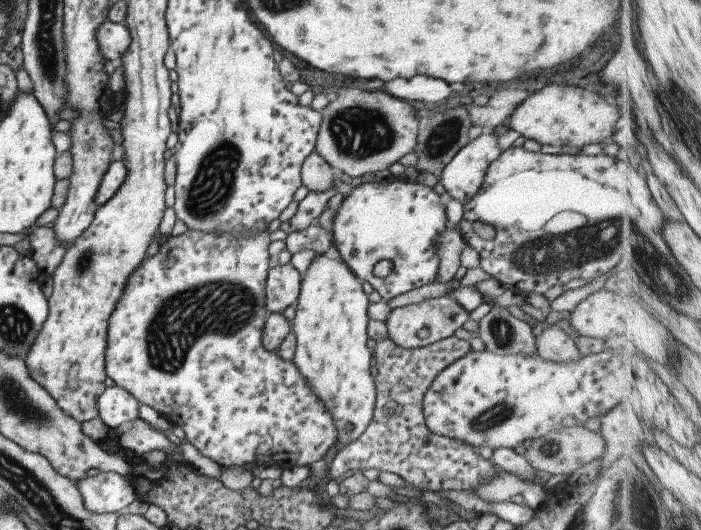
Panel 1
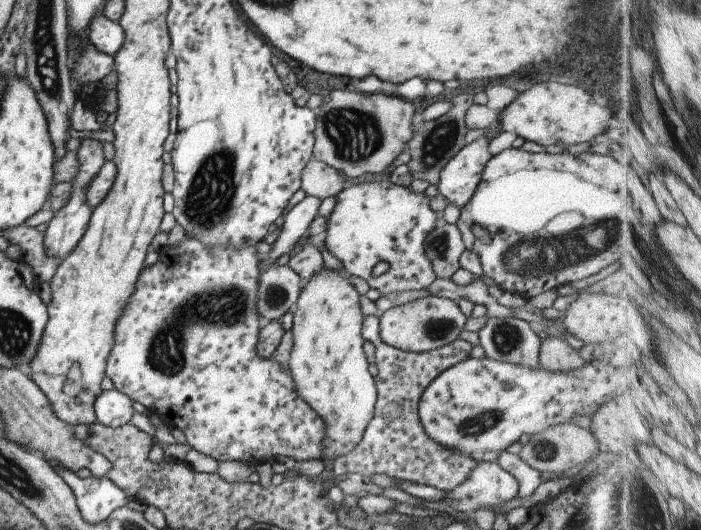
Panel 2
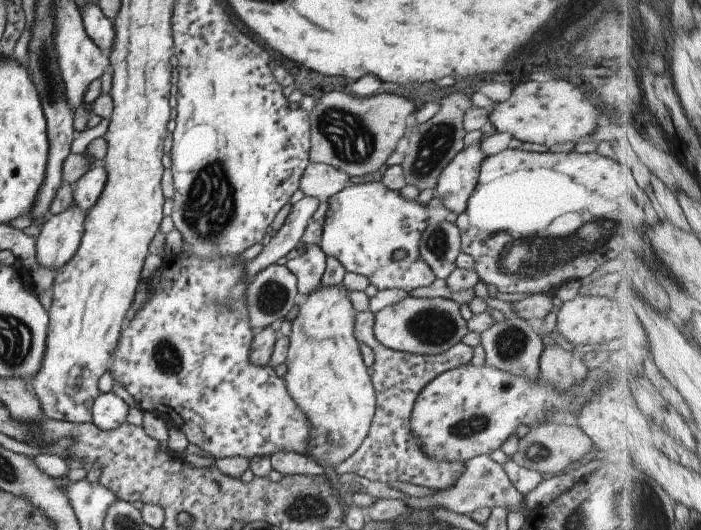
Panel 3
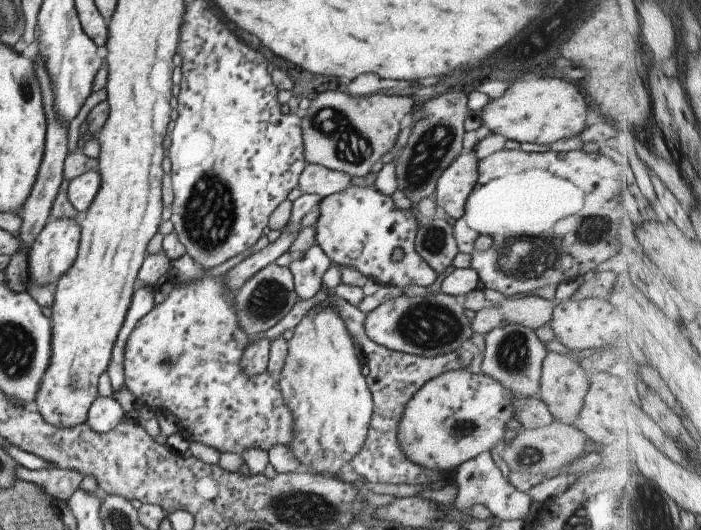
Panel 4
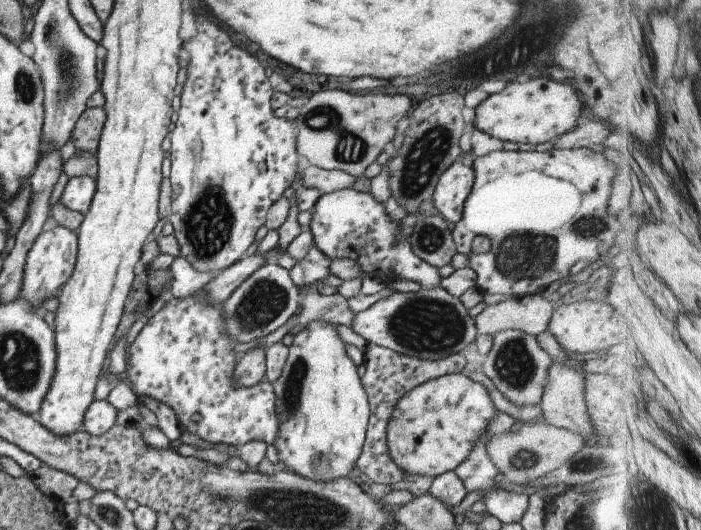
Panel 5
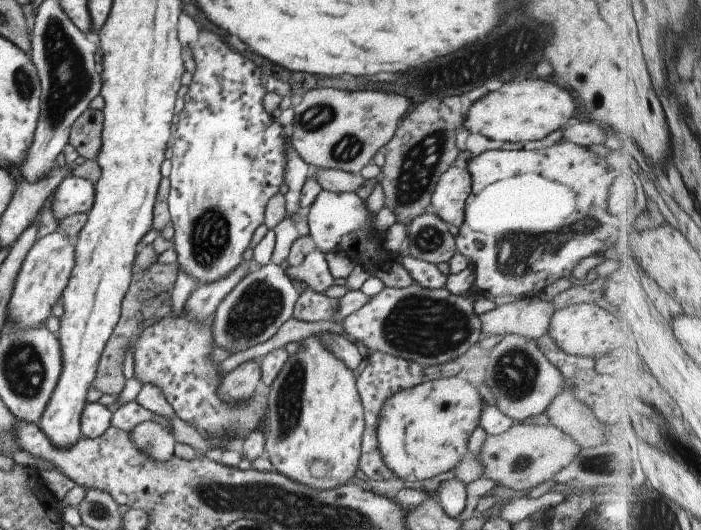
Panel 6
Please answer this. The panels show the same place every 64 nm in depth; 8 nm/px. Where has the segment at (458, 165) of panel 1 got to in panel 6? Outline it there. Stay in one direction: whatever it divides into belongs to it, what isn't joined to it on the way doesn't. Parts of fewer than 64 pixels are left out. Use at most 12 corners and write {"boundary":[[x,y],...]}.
{"boundary":[[449,167],[433,188],[429,211],[459,228],[471,177]]}

